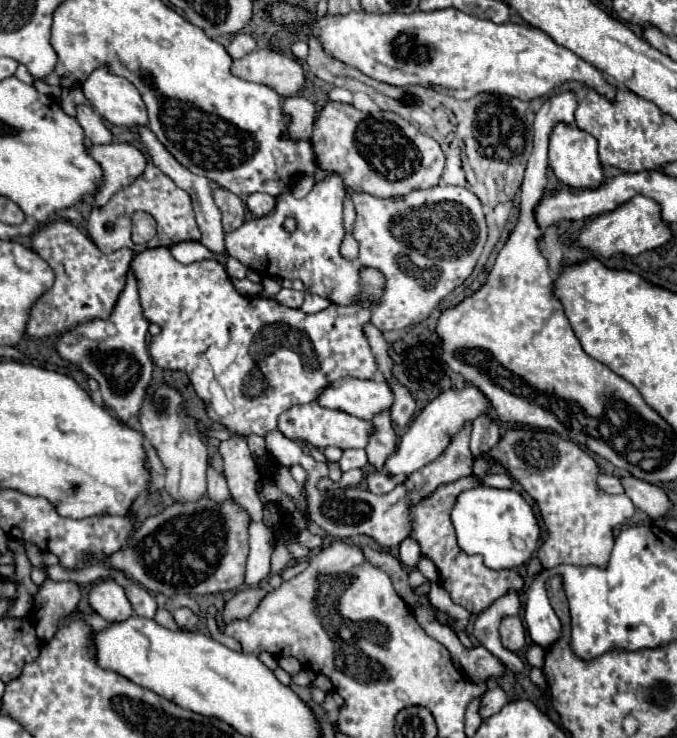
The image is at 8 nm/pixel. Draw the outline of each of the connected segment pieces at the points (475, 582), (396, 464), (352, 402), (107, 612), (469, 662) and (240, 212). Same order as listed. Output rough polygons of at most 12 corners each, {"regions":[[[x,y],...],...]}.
{"regions":[[[474,477],[438,487],[410,511],[422,555],[452,601],[482,613],[522,591],[514,569],[492,571],[464,555],[452,531],[456,495]],[[474,385],[448,389],[422,409],[382,471],[376,495],[432,463],[452,435],[488,411]],[[348,377],[330,383],[316,401],[370,421],[392,407],[386,381]],[[100,581],[90,591],[90,607],[106,621],[134,615],[122,585]],[[414,611],[424,631],[450,651],[452,663],[482,683],[504,665],[488,649],[468,651],[428,611]],[[222,187],[212,191],[224,231],[244,223],[246,205]]]}

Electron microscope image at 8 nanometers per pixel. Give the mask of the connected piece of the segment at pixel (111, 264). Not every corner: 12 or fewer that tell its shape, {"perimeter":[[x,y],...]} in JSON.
{"perimeter":[[52,221],[32,251],[56,279],[30,309],[30,337],[108,319],[134,259],[104,255]]}

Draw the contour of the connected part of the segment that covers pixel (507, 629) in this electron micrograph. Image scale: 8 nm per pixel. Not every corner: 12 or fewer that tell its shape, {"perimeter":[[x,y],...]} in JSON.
{"perimeter":[[504,617],[500,623],[502,645],[518,651],[526,643],[520,617]]}

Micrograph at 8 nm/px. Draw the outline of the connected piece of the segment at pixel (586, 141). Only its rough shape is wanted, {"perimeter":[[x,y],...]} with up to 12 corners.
{"perimeter":[[556,123],[548,161],[568,187],[604,181],[596,139]]}

